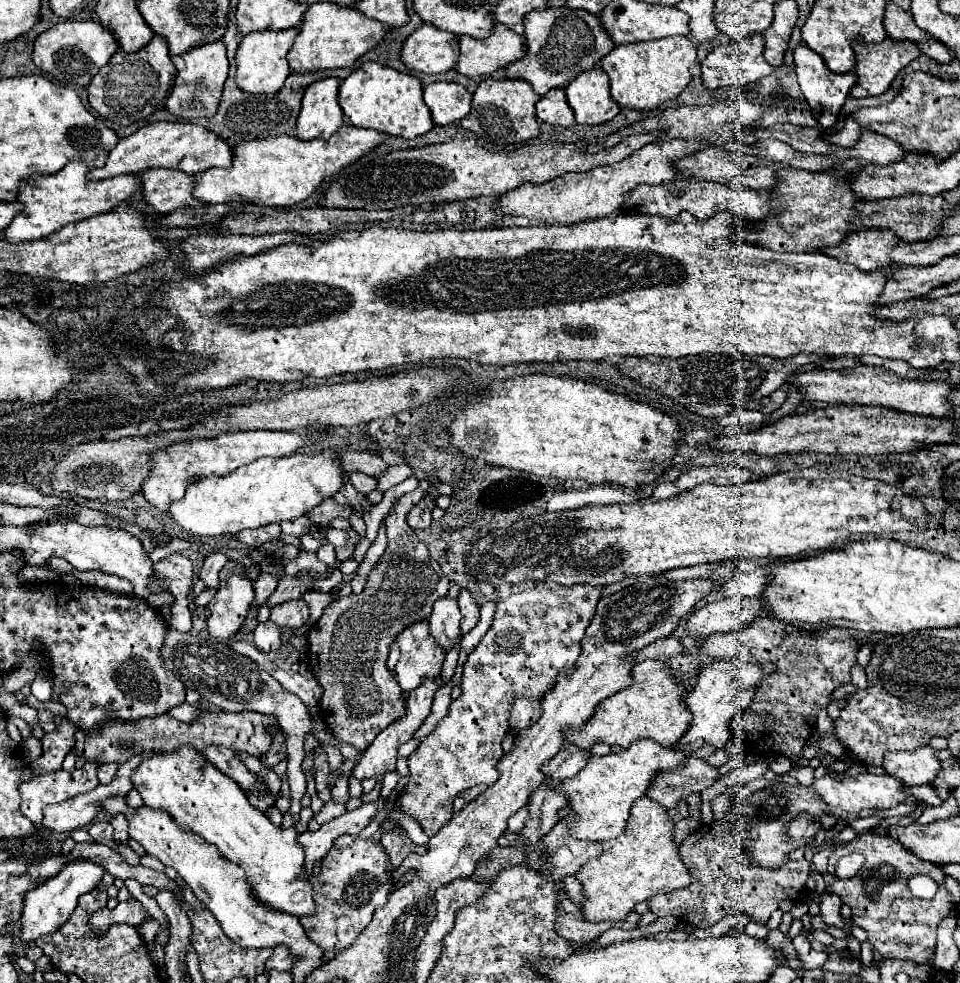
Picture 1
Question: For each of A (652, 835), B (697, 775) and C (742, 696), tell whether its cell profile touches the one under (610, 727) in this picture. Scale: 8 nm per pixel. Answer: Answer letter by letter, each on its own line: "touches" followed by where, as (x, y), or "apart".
A: apart
B: apart
C: touches (689, 714)

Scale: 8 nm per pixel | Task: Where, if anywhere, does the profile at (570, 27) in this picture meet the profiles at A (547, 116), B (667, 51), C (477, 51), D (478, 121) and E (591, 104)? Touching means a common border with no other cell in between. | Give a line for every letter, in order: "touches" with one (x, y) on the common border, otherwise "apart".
A: touches (551, 89)
B: touches (606, 54)
C: touches (521, 57)
D: touches (527, 82)
E: touches (580, 73)

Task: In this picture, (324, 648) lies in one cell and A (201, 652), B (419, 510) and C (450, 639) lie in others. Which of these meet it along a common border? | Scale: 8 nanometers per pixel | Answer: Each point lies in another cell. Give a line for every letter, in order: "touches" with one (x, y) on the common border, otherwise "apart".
A: touches (339, 741)
B: touches (410, 510)
C: touches (433, 606)

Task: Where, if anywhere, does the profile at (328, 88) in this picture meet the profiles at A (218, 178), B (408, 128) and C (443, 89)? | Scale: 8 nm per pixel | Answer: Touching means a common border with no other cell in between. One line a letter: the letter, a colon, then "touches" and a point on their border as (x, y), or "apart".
A: touches (321, 137)
B: touches (340, 104)
C: apart

